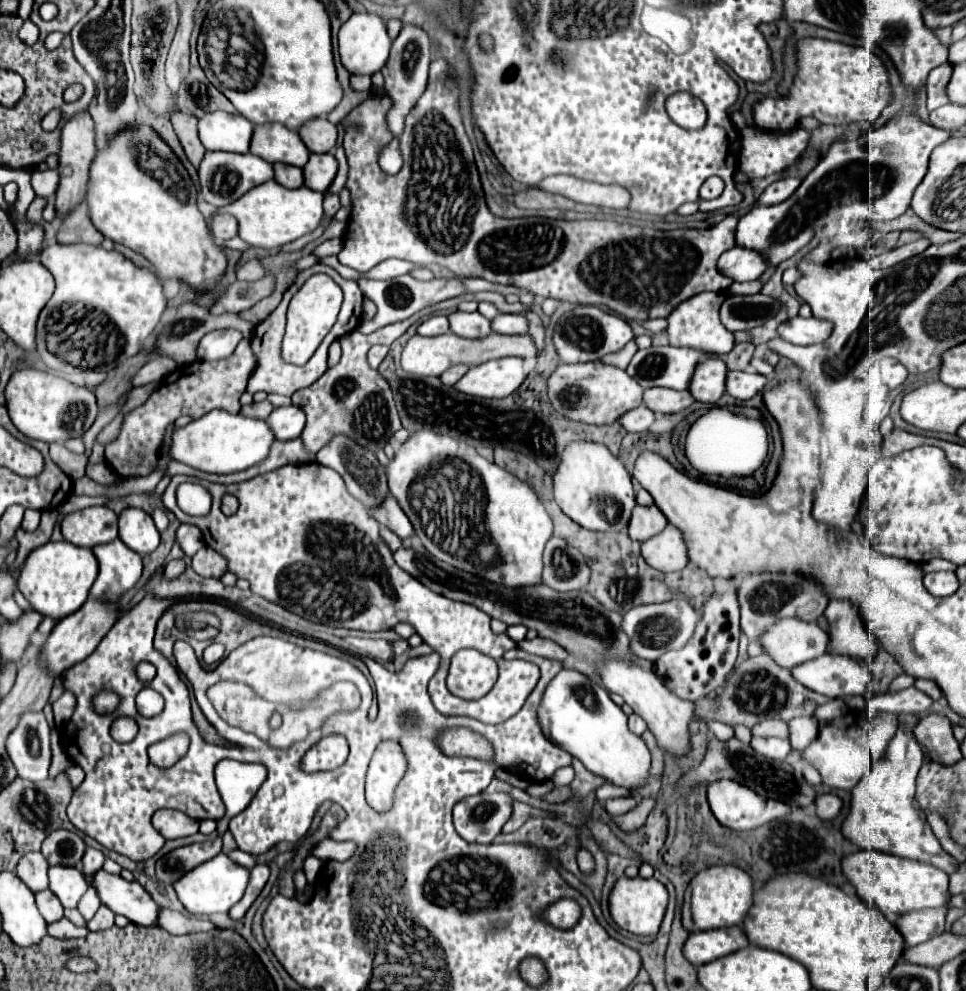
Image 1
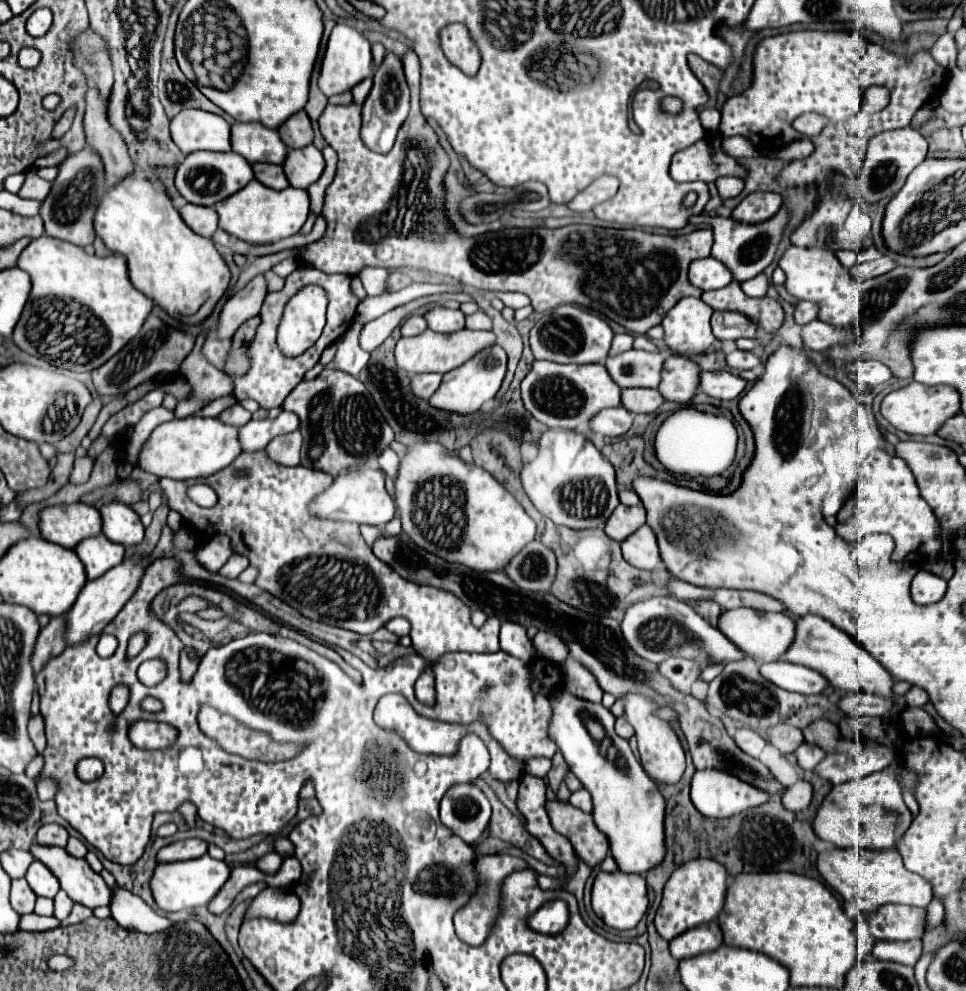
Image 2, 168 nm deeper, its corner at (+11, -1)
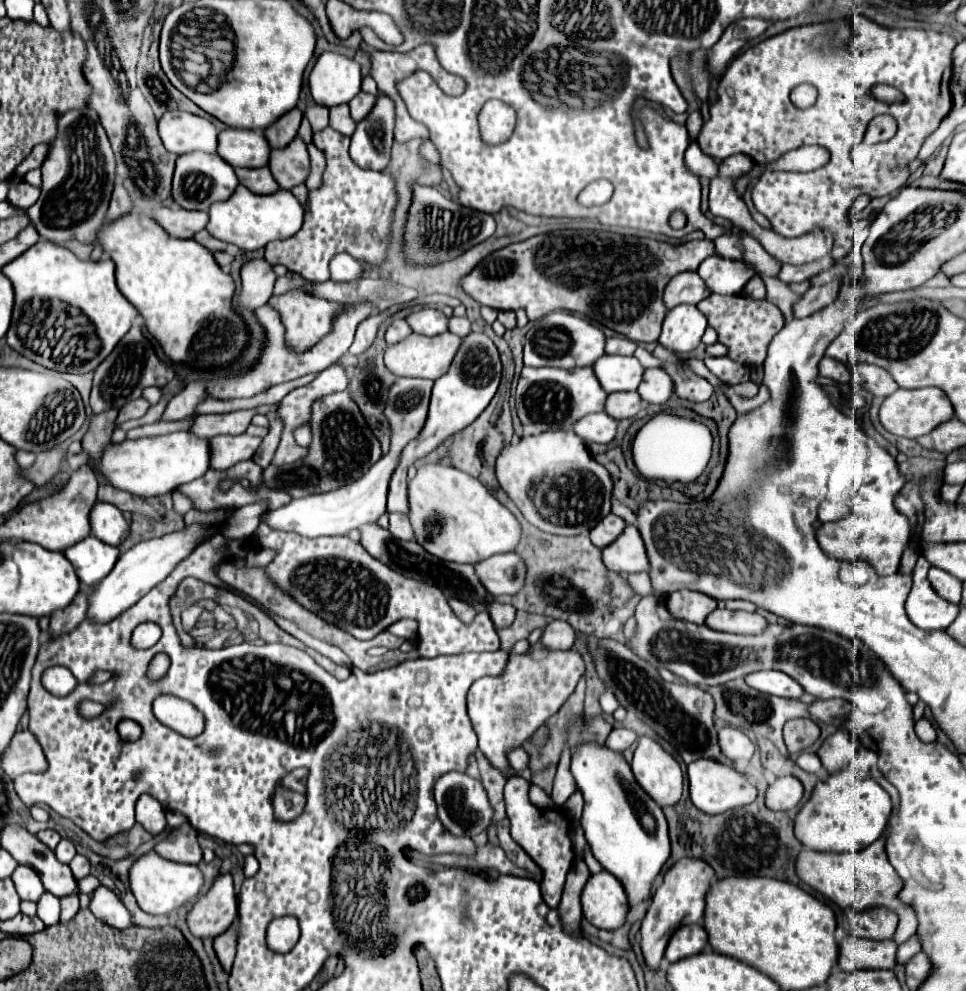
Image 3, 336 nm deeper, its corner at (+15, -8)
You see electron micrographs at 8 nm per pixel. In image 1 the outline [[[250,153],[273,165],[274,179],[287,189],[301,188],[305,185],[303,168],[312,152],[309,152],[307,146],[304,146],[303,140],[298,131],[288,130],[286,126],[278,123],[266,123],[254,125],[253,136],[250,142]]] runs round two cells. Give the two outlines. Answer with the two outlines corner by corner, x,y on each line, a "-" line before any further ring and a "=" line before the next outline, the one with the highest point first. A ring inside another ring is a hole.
278,123
254,125
250,153
272,165
282,163
302,169
312,154
304,146
298,131
288,130
=
282,163
273,164
273,168
274,179
280,186
287,189
295,189
305,185
302,168

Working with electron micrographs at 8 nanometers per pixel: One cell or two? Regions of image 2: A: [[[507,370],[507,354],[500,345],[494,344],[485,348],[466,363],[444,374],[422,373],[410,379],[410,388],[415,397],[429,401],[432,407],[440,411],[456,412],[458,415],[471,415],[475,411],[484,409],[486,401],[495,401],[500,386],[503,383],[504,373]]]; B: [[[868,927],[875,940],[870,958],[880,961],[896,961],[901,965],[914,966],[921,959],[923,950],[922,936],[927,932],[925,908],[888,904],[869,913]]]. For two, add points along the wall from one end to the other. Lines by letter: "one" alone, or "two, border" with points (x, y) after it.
A: two, border (442, 374), (439, 385), (429, 397), (429, 400)
B: two, border (921, 939), (898, 940), (875, 940)

